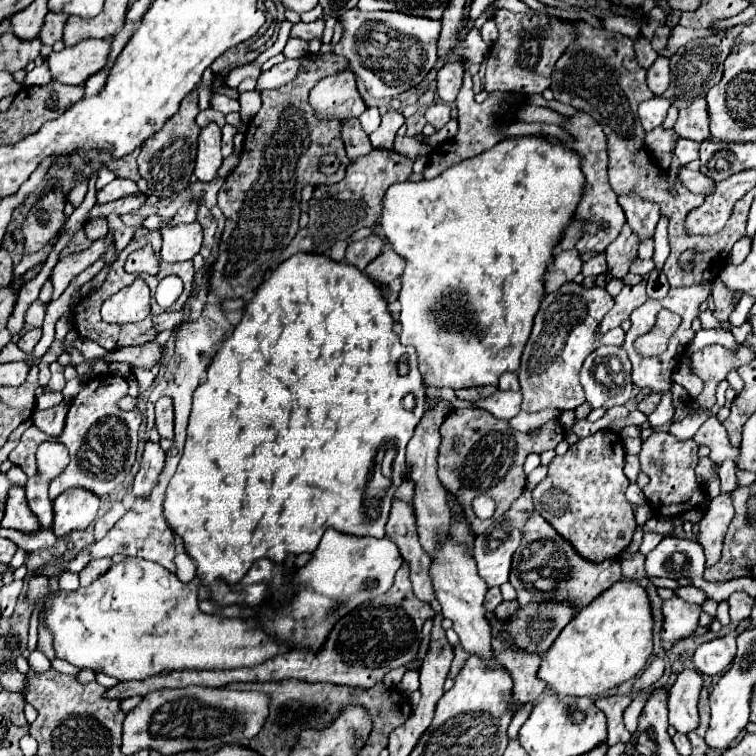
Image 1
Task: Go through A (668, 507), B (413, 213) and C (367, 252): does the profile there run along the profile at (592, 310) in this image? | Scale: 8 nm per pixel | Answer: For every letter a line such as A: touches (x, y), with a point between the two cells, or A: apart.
A: apart
B: touches (530, 333)
C: apart

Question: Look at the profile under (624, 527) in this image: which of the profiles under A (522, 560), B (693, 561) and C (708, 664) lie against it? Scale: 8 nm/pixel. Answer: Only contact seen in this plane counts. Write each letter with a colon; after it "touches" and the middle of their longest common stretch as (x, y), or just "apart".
A: touches (569, 543)
B: apart
C: apart

